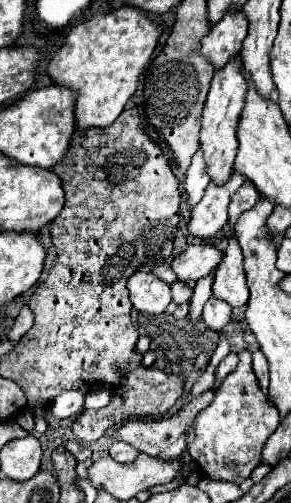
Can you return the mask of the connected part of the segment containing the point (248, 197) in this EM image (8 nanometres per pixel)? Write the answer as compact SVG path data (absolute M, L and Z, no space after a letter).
M244 183L236 193L234 193L234 197L232 197L232 201L230 201L230 219L228 219L228 223L230 223L230 229L232 229L232 237L237 240L236 233L234 233L234 225L236 225L236 219L244 213L244 211L248 211L248 209L252 209L258 201L260 201L260 193L256 191L256 187L252 185L252 183Z

